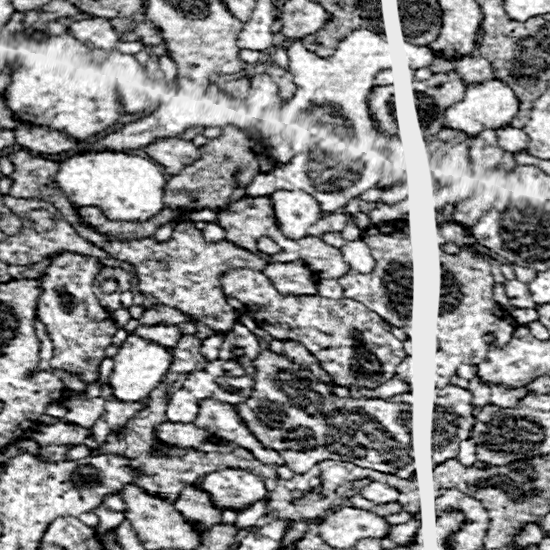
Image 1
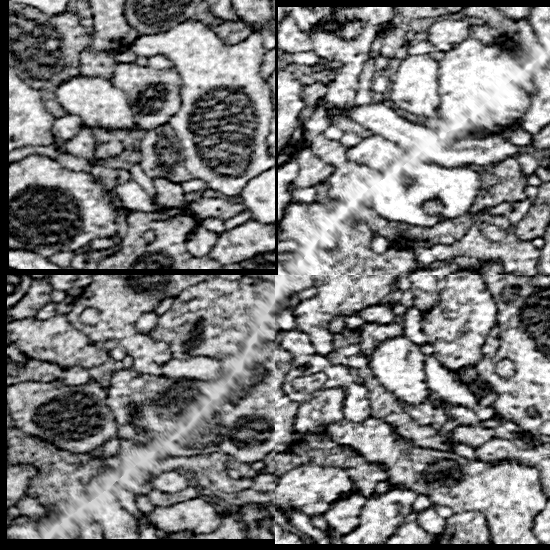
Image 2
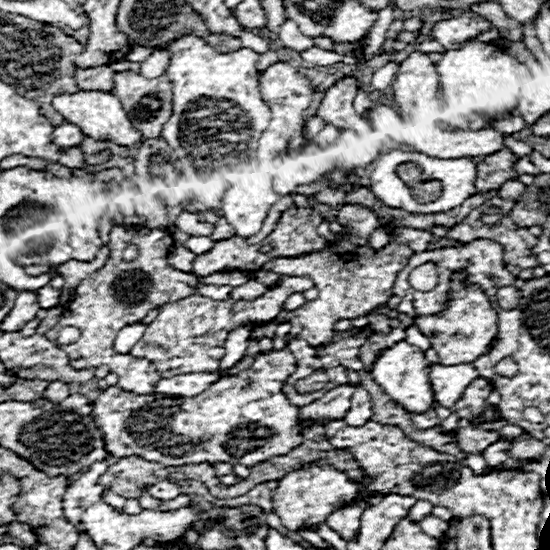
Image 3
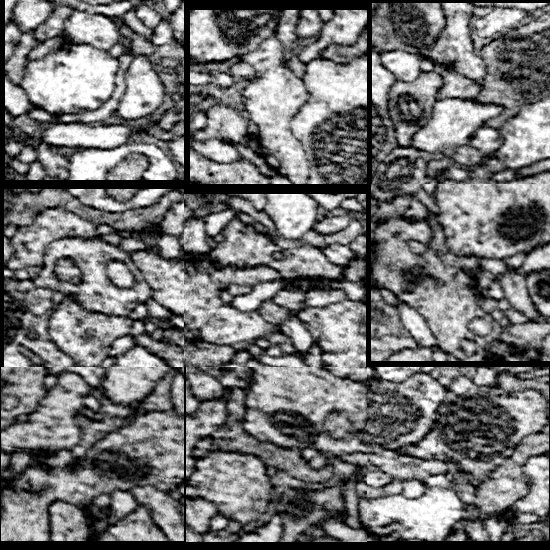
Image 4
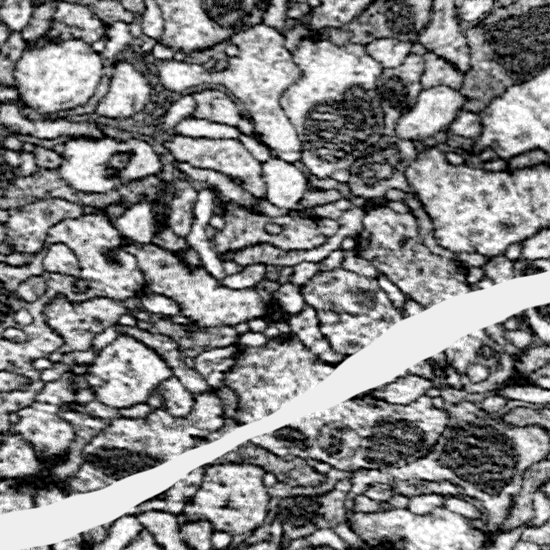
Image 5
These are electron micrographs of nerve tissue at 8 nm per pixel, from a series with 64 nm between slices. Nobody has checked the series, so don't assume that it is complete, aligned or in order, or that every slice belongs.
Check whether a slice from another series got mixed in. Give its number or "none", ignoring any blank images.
none

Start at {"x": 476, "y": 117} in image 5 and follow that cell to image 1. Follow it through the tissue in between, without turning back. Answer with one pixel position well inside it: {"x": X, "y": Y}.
{"x": 512, "y": 140}

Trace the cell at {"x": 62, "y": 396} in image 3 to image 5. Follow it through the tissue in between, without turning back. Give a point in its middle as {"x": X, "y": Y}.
{"x": 494, "y": 403}

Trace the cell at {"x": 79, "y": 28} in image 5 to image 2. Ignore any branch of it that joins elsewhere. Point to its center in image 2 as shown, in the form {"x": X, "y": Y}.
{"x": 443, "y": 35}

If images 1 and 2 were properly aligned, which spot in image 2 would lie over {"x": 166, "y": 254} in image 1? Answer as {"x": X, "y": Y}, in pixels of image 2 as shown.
{"x": 370, "y": 263}

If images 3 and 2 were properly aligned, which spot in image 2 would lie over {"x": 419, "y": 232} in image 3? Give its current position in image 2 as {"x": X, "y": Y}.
{"x": 423, "y": 241}

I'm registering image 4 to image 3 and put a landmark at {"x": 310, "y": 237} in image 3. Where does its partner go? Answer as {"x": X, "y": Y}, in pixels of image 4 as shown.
{"x": 230, "y": 244}

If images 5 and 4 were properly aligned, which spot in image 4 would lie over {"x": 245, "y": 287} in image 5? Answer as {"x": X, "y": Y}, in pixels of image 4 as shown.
{"x": 248, "y": 308}

